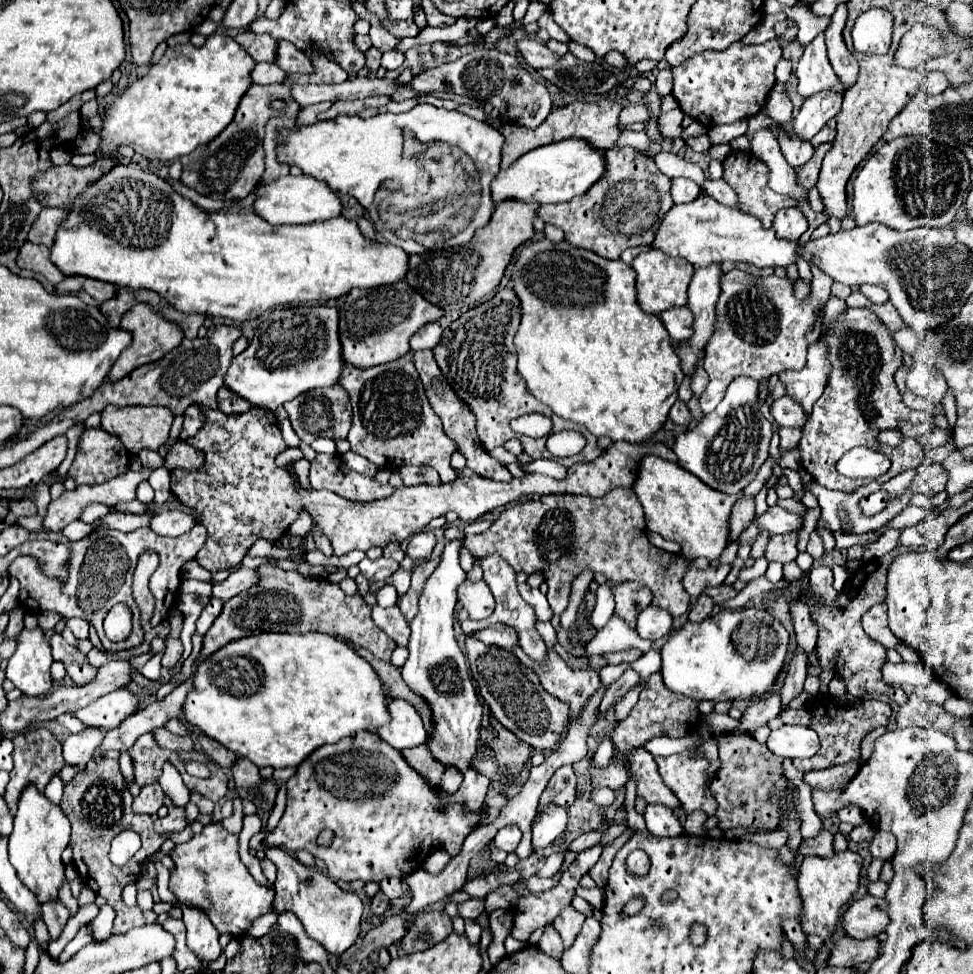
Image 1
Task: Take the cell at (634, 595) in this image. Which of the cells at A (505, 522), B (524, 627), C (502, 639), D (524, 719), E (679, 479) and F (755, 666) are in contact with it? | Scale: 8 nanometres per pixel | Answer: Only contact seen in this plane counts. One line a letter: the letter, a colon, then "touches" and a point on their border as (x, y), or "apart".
A: touches (641, 583)
B: apart
C: apart
D: apart
E: apart
F: touches (637, 615)

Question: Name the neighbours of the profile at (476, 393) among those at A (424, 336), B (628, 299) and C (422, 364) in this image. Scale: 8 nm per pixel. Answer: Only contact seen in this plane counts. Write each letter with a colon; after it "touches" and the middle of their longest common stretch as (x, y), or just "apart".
A: touches (438, 341)
B: touches (521, 374)
C: touches (460, 398)

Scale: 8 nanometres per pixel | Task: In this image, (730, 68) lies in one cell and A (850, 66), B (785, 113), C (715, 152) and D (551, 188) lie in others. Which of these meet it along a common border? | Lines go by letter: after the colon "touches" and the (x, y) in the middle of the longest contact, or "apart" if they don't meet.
A: apart
B: touches (768, 95)
C: apart
D: apart

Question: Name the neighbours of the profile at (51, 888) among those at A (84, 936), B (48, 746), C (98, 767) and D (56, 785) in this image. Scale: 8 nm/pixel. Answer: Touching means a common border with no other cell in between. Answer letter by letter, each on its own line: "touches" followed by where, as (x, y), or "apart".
A: apart
B: touches (21, 794)
C: touches (69, 822)
D: touches (51, 801)

